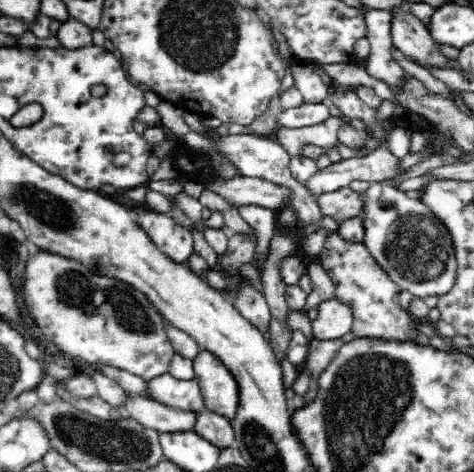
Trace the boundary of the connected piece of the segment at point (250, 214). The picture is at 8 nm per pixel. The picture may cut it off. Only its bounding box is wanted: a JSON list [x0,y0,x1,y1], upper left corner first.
[236,204,277,259]

